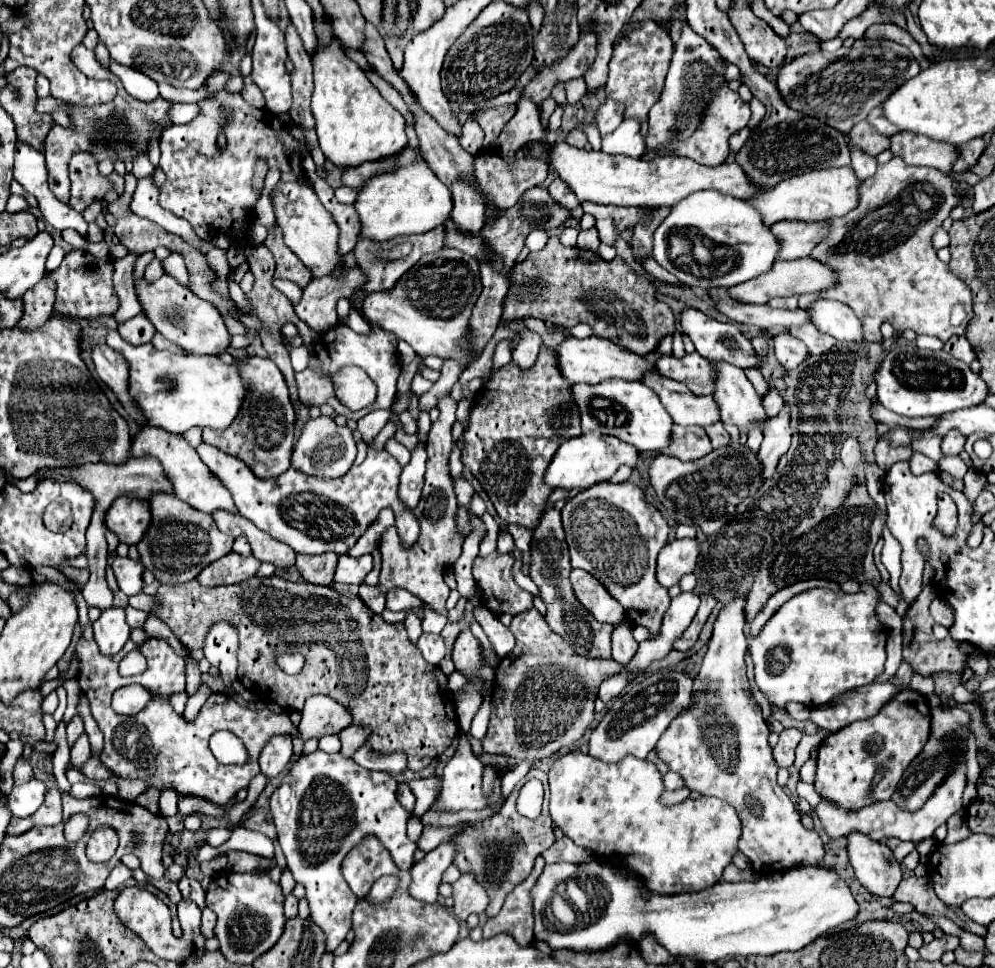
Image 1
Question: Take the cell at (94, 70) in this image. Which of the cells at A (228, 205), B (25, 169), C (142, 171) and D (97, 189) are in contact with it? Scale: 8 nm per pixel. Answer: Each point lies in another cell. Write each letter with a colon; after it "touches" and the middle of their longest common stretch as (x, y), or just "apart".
A: touches (164, 130)
B: touches (49, 184)
C: touches (139, 155)
D: touches (68, 169)

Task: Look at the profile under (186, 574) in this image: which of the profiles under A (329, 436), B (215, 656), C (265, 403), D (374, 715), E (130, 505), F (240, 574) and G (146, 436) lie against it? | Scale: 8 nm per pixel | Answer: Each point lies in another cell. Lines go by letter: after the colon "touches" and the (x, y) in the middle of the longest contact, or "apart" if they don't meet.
A: apart
B: apart
C: apart
D: touches (178, 583)
E: touches (149, 523)
F: touches (212, 562)
G: touches (190, 505)

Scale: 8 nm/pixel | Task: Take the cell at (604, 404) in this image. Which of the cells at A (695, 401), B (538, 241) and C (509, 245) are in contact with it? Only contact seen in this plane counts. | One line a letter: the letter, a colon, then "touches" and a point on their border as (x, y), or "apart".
A: touches (660, 400)
B: apart
C: apart

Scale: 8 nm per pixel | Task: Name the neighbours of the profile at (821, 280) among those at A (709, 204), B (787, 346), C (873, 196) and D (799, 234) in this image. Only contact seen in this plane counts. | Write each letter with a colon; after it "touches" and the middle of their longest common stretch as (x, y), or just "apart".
A: touches (754, 277)
B: apart
C: touches (830, 268)
D: touches (794, 259)

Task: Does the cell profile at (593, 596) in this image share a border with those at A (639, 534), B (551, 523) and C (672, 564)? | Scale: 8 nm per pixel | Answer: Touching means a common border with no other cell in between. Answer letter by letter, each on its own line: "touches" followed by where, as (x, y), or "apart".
A: touches (604, 588)
B: touches (583, 606)
C: apart

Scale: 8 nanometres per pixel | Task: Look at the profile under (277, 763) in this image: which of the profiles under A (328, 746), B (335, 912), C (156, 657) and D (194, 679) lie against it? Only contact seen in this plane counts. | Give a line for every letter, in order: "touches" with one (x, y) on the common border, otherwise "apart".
A: apart
B: touches (286, 769)
C: touches (266, 743)
D: apart

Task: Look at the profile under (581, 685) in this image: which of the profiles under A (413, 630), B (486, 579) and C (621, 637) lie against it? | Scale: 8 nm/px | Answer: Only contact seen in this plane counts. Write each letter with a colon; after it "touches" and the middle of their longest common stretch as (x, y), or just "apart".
A: apart
B: touches (524, 611)
C: touches (616, 661)

